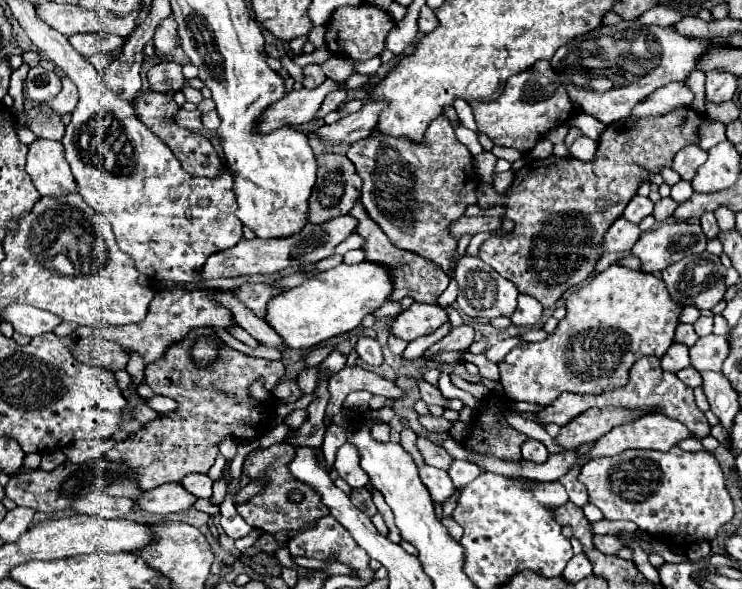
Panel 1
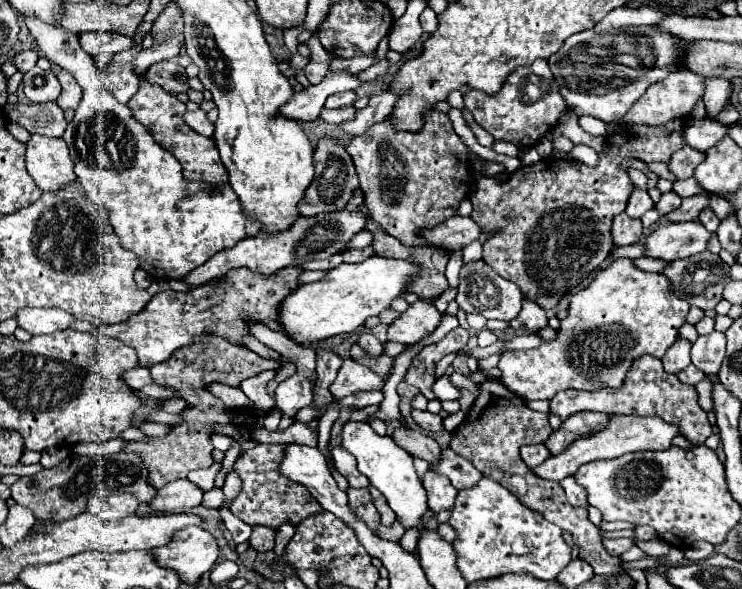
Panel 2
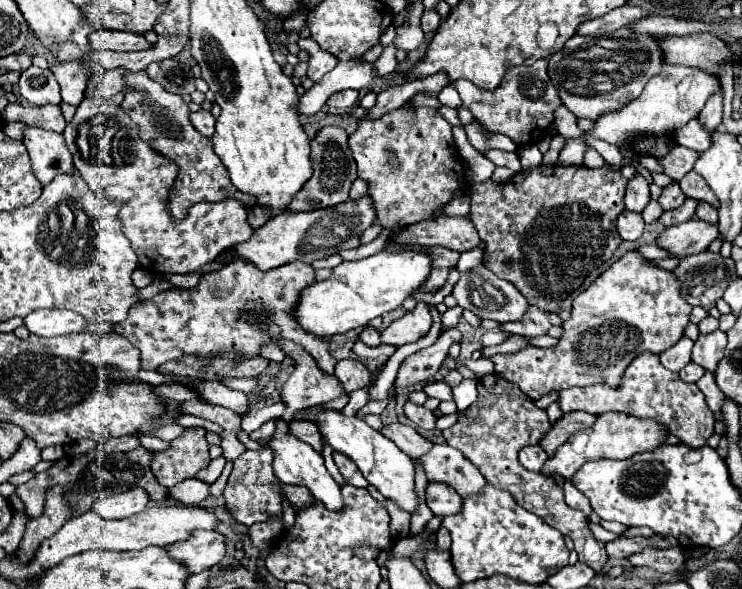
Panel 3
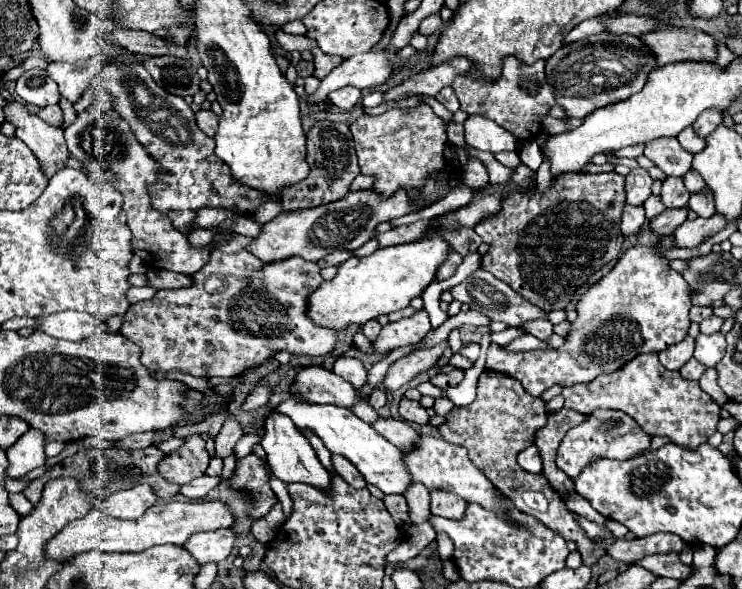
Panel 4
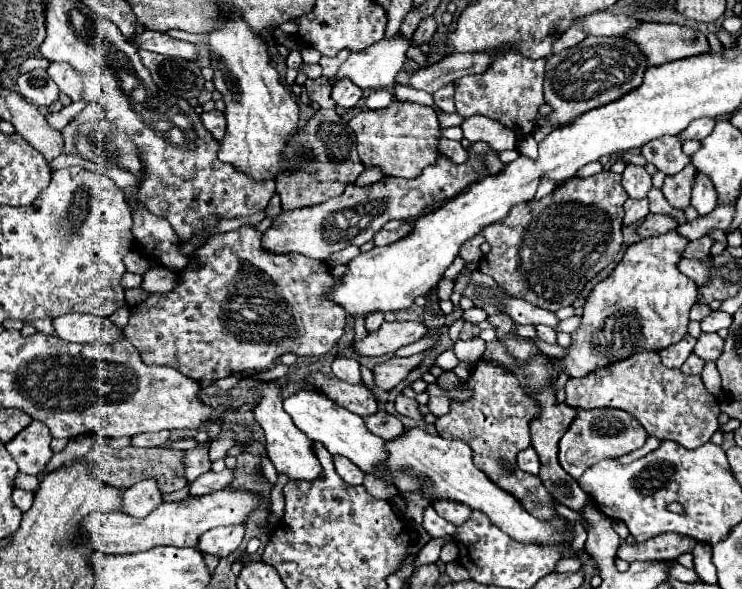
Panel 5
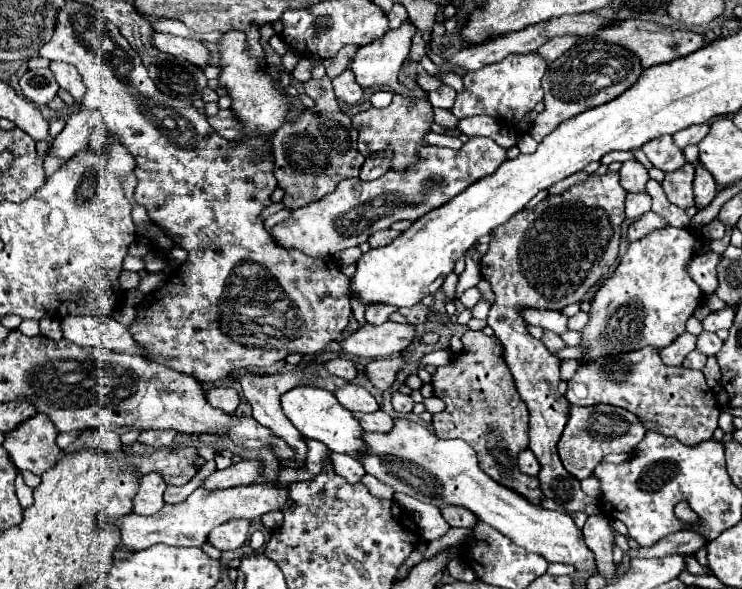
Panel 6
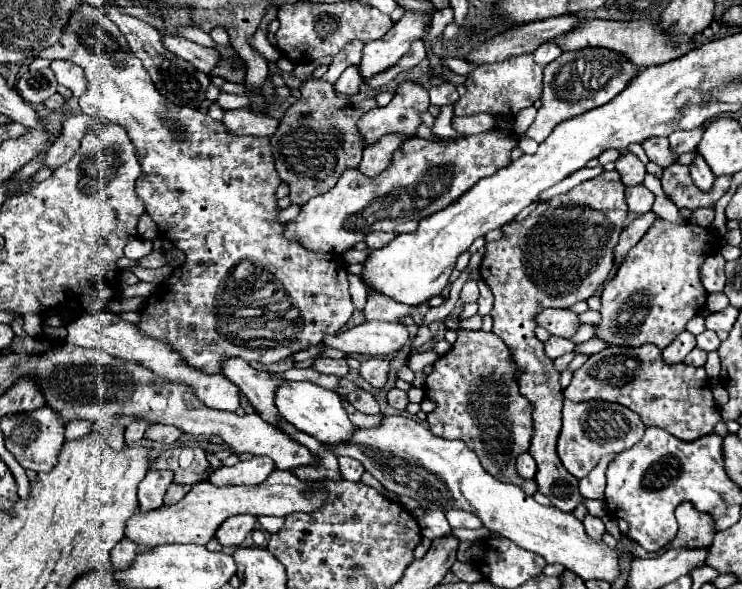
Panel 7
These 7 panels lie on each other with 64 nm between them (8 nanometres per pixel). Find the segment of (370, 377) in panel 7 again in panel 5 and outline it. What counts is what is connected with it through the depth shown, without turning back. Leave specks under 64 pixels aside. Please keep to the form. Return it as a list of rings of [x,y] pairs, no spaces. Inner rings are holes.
[[[416,354],[416,356],[408,356],[408,358],[400,358],[400,356],[392,356],[384,362],[378,362],[374,368],[372,368],[372,374],[374,374],[374,382],[378,388],[382,390],[392,390],[400,380],[406,378],[406,374],[418,366],[422,360],[422,354]]]

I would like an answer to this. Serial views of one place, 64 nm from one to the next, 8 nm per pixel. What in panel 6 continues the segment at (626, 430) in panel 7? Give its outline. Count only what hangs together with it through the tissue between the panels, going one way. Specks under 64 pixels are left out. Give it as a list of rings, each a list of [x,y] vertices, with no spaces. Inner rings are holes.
[[[596,404],[592,408],[570,406],[568,422],[558,442],[558,454],[564,468],[578,480],[584,480],[594,472],[596,464],[600,464],[606,454],[630,452],[644,438],[644,432],[646,428],[640,424],[640,420],[636,420],[636,416],[632,416],[632,412],[624,408],[616,408],[610,404]]]

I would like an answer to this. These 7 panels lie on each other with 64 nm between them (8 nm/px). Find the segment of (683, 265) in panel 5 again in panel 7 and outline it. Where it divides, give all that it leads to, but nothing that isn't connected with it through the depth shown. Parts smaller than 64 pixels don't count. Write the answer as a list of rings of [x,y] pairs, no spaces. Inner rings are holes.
[[[720,252],[710,254],[710,258],[704,262],[702,268],[702,284],[708,292],[722,292],[724,284],[726,284],[726,276],[724,276],[724,256]]]

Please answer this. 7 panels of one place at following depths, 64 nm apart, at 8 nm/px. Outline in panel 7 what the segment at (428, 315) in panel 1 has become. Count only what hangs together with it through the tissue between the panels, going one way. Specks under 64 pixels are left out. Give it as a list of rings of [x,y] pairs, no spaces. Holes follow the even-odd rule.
[[[364,322],[336,336],[324,336],[324,346],[342,350],[344,354],[384,356],[398,352],[408,340],[404,324],[396,322]]]

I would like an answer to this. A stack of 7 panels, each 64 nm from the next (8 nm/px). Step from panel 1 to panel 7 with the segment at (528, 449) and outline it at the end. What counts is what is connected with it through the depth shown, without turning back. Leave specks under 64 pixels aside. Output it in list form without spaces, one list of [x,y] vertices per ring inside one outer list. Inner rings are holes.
[[[528,452],[520,454],[518,460],[516,460],[516,470],[520,472],[522,478],[528,478],[528,480],[534,478],[534,474],[536,474],[536,462],[534,462],[534,458]]]

